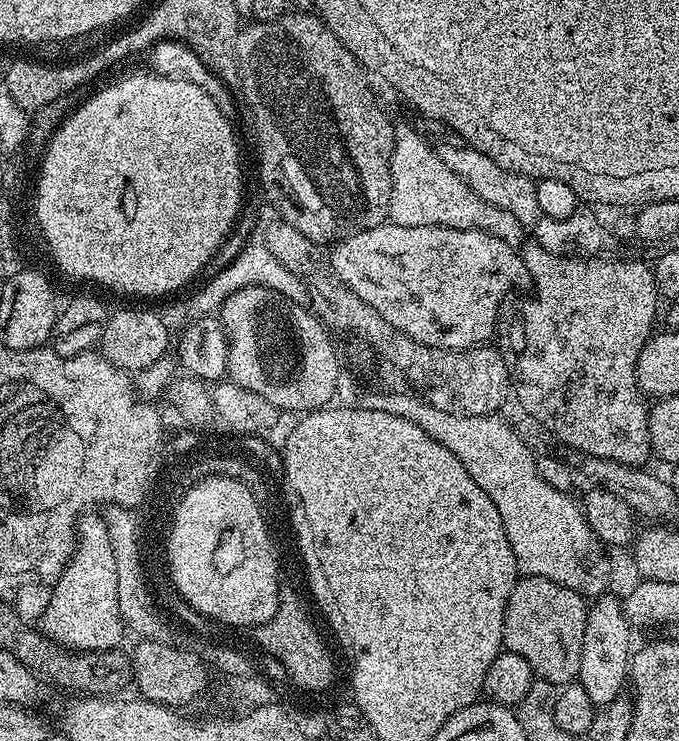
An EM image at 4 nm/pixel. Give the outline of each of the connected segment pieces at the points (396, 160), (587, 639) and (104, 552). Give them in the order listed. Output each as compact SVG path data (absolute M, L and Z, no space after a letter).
M400 124L396 129L396 141L394 142L394 150L392 151L392 179L390 181L390 193L392 197L388 200L388 216L387 219L391 223L398 226L446 226L447 228L461 228L462 230L478 230L490 234L494 238L502 238L502 242L506 242L510 247L519 249L525 243L526 232L525 225L518 222L518 218L514 218L514 214L508 213L506 210L498 210L498 206L490 206L490 202L482 202L482 198L478 198L478 194L474 194L474 190L470 190L470 186L466 186L466 182L456 179L456 176L450 170L446 170L446 162L442 162L439 151L435 147L431 148L414 129L408 124Z
M611 594L597 597L588 607L585 633L582 634L582 655L579 663L578 682L586 690L592 704L601 708L613 701L623 693L623 684L626 684L630 672L630 659L632 653L631 636L634 635L631 624L625 618L623 603Z
M86 518L77 524L76 551L55 584L50 602L38 622L45 636L69 650L104 653L122 644L126 627L118 600L118 569L114 550L108 545L100 520Z

